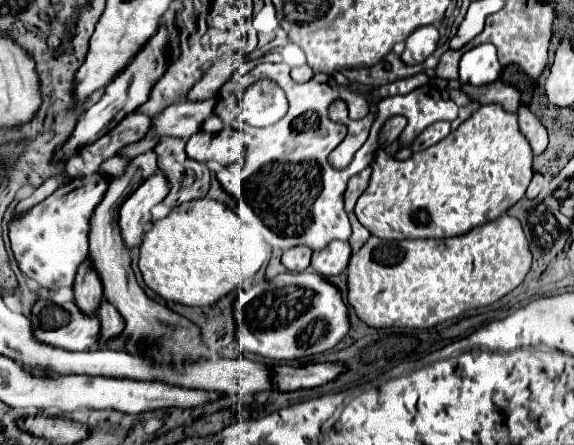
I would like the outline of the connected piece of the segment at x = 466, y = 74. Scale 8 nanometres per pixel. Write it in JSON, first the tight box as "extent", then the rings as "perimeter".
{"extent":[460,44,500,86],"perimeter":[[[480,44],[462,54],[460,60],[460,82],[470,86],[492,84],[500,76],[500,62],[496,58],[496,48],[492,44]]]}

